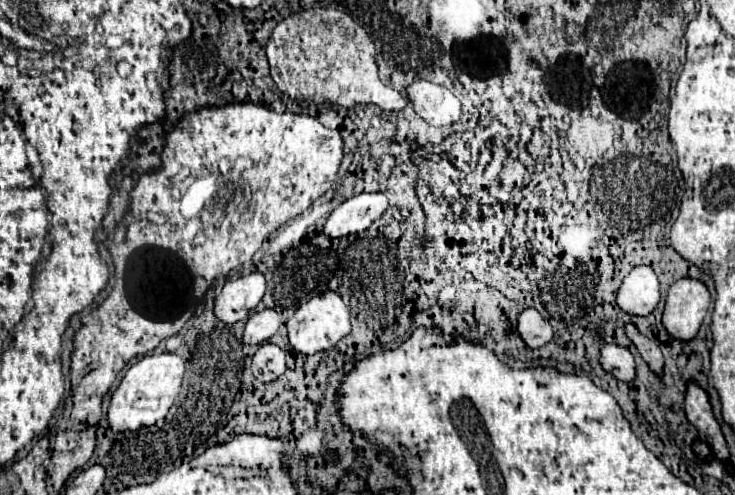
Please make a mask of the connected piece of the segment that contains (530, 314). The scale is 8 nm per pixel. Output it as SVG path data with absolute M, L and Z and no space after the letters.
M527 308L519 314L519 334L529 348L541 348L553 338L553 328L535 308Z

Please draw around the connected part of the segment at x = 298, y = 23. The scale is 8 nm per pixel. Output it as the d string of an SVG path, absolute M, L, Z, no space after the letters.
M317 8L281 20L269 38L267 58L277 88L293 100L311 100L315 104L331 102L347 108L375 104L391 112L407 106L403 94L379 80L375 46L369 34L341 10Z

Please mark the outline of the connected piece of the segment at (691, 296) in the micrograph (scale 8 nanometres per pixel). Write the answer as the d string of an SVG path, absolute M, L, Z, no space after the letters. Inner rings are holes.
M681 278L671 284L665 300L663 326L677 340L691 340L707 314L711 296L707 286L695 278Z

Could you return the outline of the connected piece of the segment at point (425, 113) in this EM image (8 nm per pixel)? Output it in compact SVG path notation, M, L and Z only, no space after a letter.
M417 80L407 88L415 112L431 126L449 126L461 118L461 102L451 90L427 80Z

